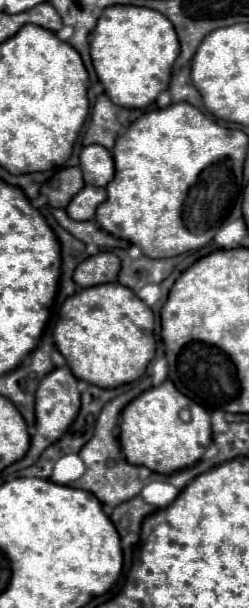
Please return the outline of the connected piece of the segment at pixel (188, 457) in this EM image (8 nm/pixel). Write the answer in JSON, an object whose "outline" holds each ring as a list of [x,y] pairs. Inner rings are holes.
{"outline":[[[170,380],[142,392],[122,410],[120,446],[130,464],[146,466],[158,474],[172,474],[196,464],[210,444],[210,414],[178,392]]]}

